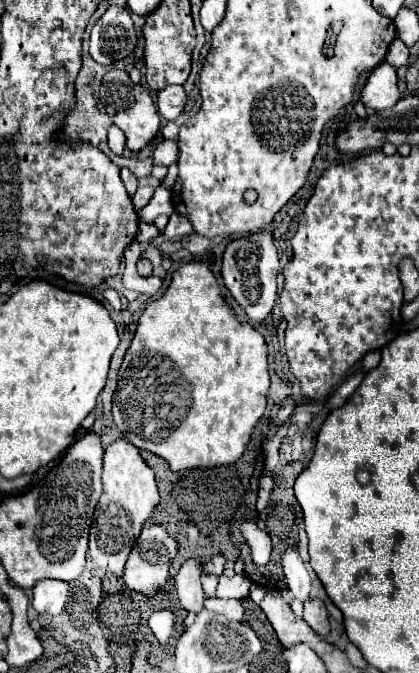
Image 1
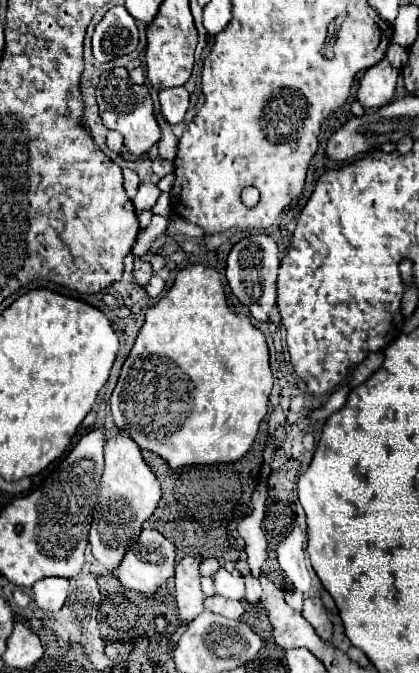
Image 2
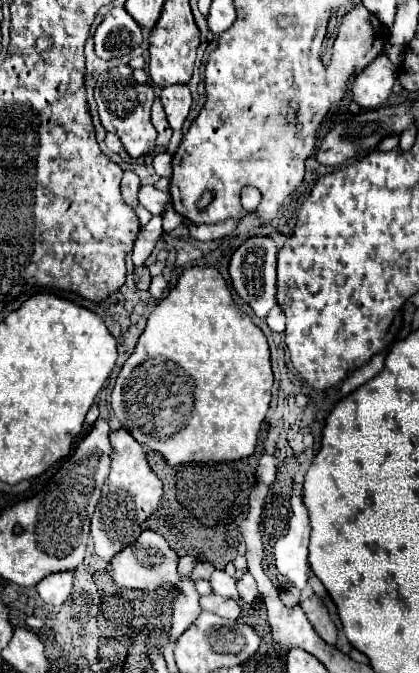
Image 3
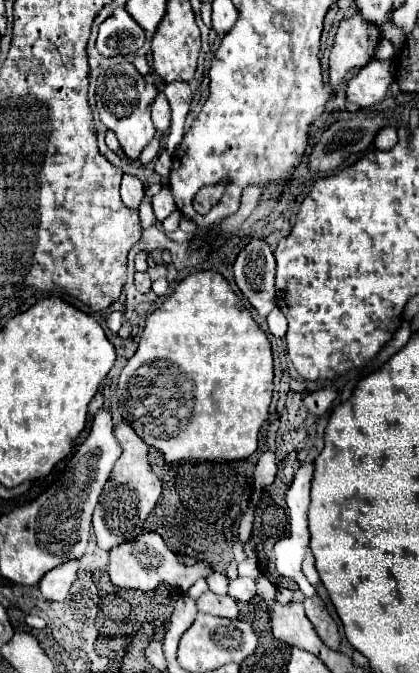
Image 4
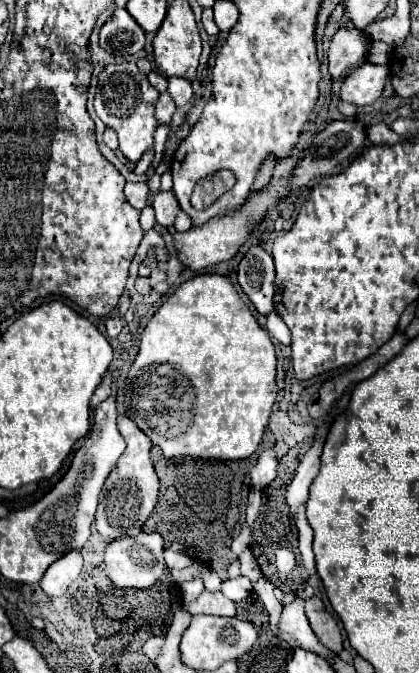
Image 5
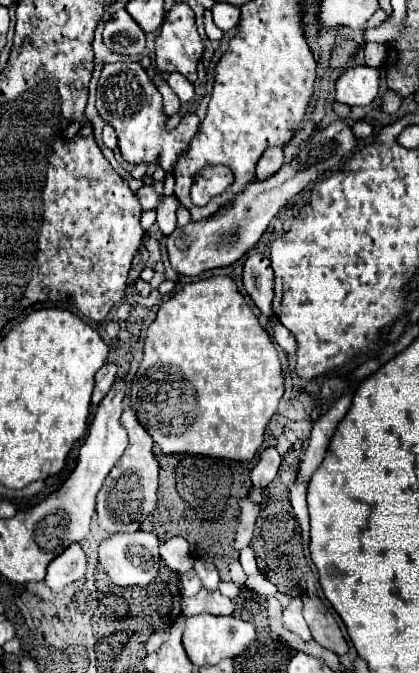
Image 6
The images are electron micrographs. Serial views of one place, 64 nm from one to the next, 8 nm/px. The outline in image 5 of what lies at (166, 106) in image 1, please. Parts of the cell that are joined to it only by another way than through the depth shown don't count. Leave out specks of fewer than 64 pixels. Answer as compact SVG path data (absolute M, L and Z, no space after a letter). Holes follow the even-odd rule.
M168 78L168 94L172 96L176 108L182 108L192 98L192 86L184 78Z

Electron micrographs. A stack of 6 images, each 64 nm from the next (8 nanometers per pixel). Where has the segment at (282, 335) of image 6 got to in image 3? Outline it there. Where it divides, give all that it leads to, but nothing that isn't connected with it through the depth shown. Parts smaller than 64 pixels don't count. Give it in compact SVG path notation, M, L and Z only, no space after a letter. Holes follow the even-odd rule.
M274 306L274 308L268 312L266 322L268 322L270 330L274 330L274 332L284 332L284 312L282 312L278 306Z

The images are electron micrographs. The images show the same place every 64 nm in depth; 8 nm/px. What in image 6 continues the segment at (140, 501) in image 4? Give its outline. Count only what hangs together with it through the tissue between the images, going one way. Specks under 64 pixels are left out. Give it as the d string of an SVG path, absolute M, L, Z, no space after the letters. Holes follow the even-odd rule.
M126 408L122 412L120 422L128 432L130 442L128 442L128 448L124 450L120 462L110 470L102 490L98 492L98 504L96 504L98 526L108 534L140 530L140 524L144 522L146 516L152 514L152 510L156 506L156 490L158 490L158 462L152 454L152 446L154 446L152 438L138 424L132 408Z

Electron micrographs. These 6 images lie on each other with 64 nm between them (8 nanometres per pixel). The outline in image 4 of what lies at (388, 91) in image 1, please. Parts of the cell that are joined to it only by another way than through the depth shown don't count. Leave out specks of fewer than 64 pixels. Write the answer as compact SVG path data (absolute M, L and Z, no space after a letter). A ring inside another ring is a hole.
M370 60L346 88L348 102L370 108L384 100L390 84L394 82L394 64L388 60Z

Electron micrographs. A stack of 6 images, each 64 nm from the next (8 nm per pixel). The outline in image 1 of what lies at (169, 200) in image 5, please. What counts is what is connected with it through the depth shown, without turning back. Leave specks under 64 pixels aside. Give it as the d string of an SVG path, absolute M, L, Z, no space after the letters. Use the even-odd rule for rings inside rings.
M144 186L144 188L138 188L138 190L136 190L136 194L132 196L134 208L136 208L136 210L140 210L144 204L148 204L148 200L152 198L152 194L154 194L154 188L148 188L148 186Z

